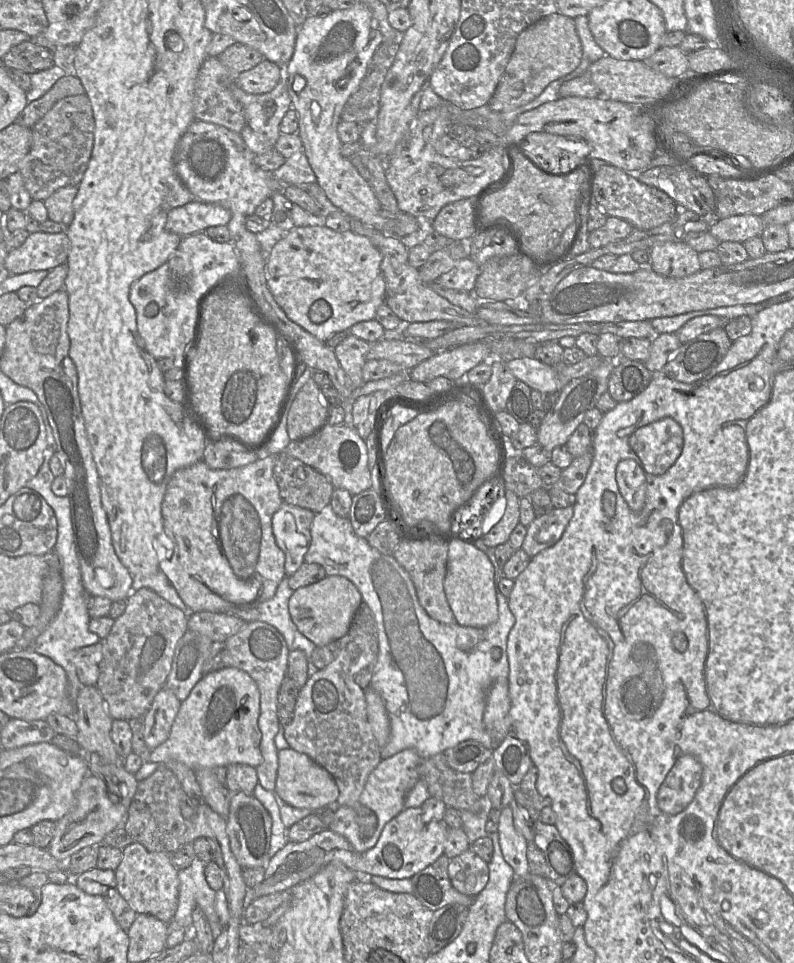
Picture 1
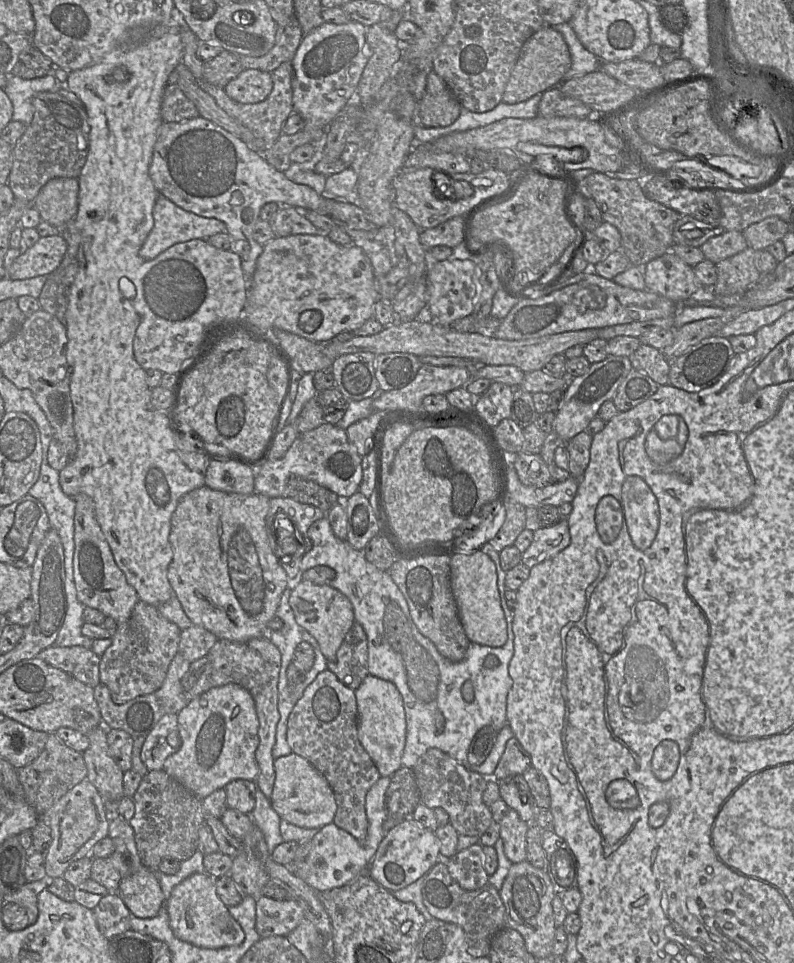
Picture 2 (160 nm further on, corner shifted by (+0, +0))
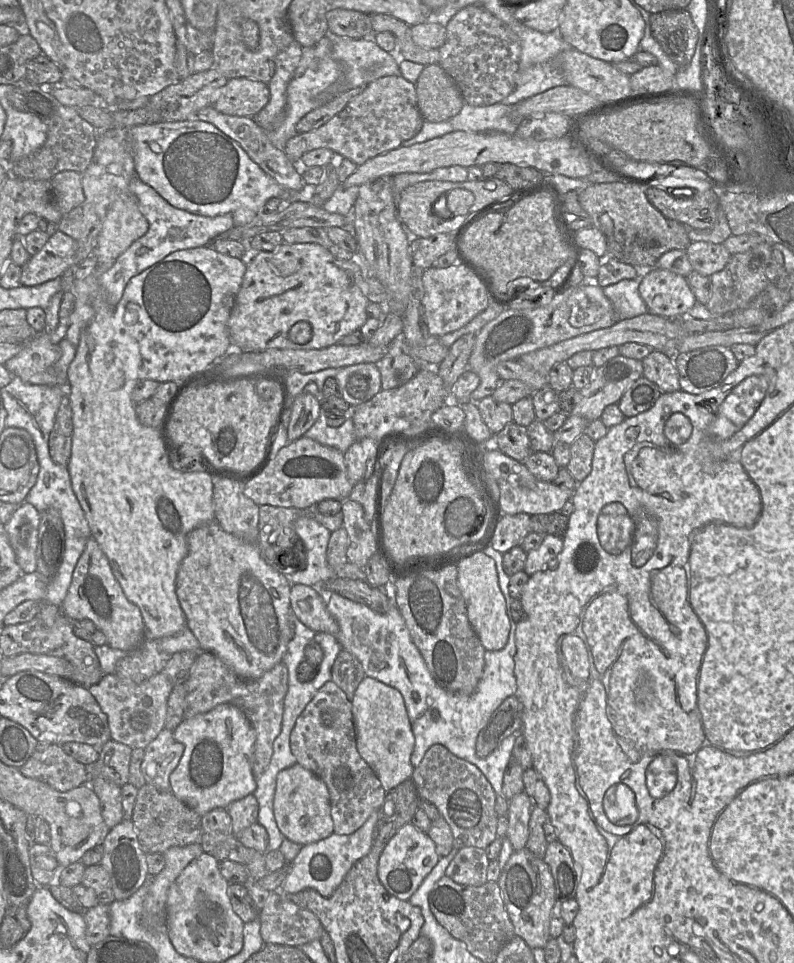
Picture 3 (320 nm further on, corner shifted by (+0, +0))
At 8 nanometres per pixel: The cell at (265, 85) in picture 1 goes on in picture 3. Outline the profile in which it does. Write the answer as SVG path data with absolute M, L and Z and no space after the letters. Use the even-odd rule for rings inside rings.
M247 77L228 79L218 91L213 106L219 112L234 116L252 117L269 101L268 85Z

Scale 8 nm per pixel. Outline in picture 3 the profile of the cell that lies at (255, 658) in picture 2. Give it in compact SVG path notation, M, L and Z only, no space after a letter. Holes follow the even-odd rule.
M201 651L193 663L186 681L184 719L209 712L219 704L229 703L239 708L247 717L256 733L251 754L251 770L256 777L268 767L273 743L282 729L284 698L288 691L288 669L283 662L257 679L243 679L236 675L217 655Z

